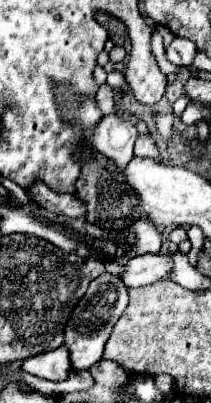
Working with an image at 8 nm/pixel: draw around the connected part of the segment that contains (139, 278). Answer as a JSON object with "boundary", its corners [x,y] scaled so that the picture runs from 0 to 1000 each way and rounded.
{"boundary":[[[659,630],[630,635],[592,650],[583,675],[555,680],[564,695],[602,710],[687,710],[687,705],[725,705],[763,690],[801,690],[801,670],[810,655],[773,640],[773,630]]]}

